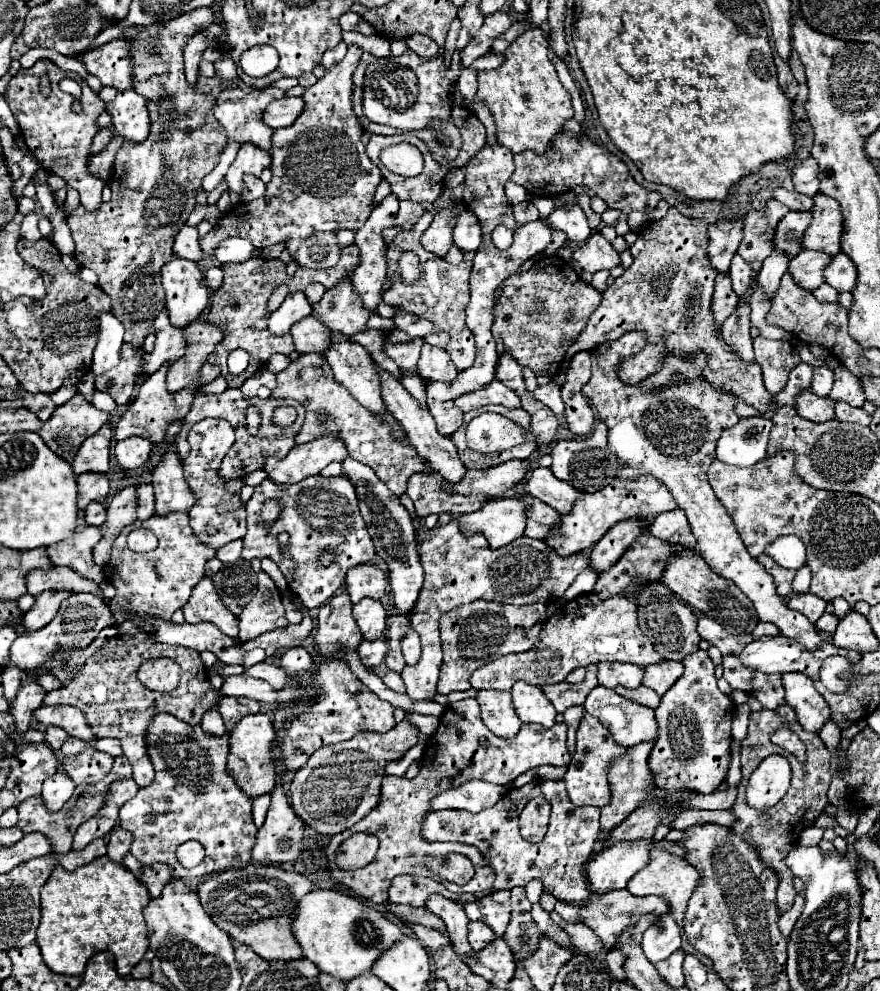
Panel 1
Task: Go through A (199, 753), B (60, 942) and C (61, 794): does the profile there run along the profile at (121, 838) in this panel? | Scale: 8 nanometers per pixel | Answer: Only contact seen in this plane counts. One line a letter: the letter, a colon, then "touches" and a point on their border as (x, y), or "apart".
A: touches (127, 831)
B: touches (113, 860)
C: apart

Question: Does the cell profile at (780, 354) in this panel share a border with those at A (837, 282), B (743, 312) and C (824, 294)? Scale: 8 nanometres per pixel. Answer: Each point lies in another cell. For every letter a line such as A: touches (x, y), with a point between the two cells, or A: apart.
A: apart
B: touches (753, 349)
C: apart

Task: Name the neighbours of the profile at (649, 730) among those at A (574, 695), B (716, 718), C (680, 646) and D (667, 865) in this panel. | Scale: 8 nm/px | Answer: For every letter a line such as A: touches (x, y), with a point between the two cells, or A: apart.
A: touches (588, 693)
B: touches (656, 723)
C: apart
D: apart

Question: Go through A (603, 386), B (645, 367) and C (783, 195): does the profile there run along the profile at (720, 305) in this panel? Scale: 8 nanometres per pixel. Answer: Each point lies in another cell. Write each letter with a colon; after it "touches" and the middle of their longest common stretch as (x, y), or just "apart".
A: apart
B: touches (711, 302)
C: apart

